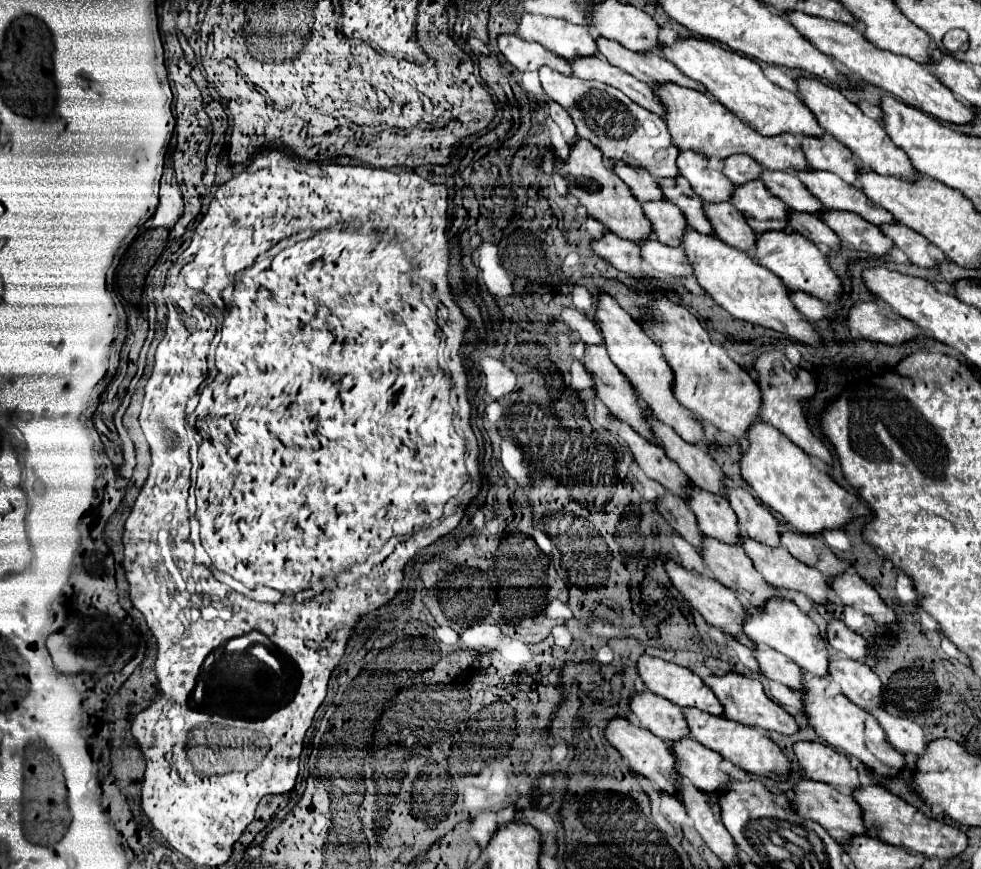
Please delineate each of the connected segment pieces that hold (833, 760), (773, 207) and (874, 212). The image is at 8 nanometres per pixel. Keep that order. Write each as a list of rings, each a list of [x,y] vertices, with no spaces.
[[[796,741],[792,749],[810,779],[826,781],[834,787],[842,787],[848,791],[860,785],[858,769],[852,767],[846,755],[838,755],[838,751],[830,745],[814,741]]]
[[[746,181],[746,185],[734,187],[734,193],[732,193],[732,197],[730,197],[730,203],[746,217],[746,223],[748,223],[754,231],[758,231],[758,233],[768,231],[768,229],[786,229],[786,227],[788,227],[788,225],[786,225],[786,213],[788,213],[786,205],[784,205],[778,197],[774,197],[774,195],[762,185],[762,181]]]
[[[808,169],[806,173],[796,173],[796,177],[830,209],[852,211],[862,219],[878,225],[878,223],[892,223],[894,217],[882,209],[880,205],[872,203],[858,187],[848,185],[836,173],[822,171],[822,169]]]

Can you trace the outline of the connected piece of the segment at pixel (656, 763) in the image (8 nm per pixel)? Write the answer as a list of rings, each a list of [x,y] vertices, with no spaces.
[[[626,717],[610,719],[610,725],[606,725],[606,729],[604,729],[604,737],[610,741],[610,745],[614,749],[620,751],[620,755],[630,763],[634,773],[640,773],[652,781],[658,781],[660,787],[672,795],[676,793],[672,787],[674,777],[676,777],[676,763],[674,763],[674,757],[670,755],[670,747],[666,741],[654,737],[650,731],[638,727],[634,721],[630,721]]]

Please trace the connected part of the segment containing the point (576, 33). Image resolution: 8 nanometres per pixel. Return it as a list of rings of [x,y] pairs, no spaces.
[[[522,13],[516,35],[526,41],[536,41],[566,59],[576,55],[598,55],[588,27],[574,25],[560,17]]]

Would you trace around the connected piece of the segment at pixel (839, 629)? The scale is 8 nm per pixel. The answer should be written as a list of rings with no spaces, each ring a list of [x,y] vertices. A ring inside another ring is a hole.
[[[832,619],[828,623],[828,643],[834,647],[834,651],[850,659],[862,661],[866,657],[866,641],[852,629],[848,629],[840,619]]]

